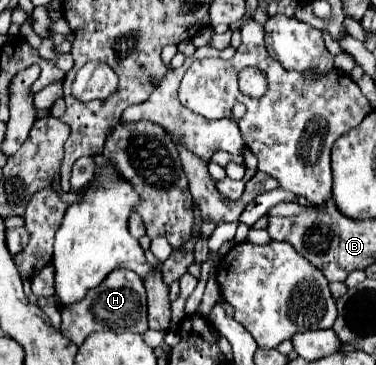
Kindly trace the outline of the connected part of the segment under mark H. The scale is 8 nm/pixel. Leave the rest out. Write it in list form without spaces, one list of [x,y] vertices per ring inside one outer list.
[[[131,269],[111,271],[103,283],[89,289],[81,301],[63,305],[61,309],[61,333],[75,345],[81,345],[93,331],[113,331],[113,333],[145,333],[147,327],[147,293],[143,279]]]

